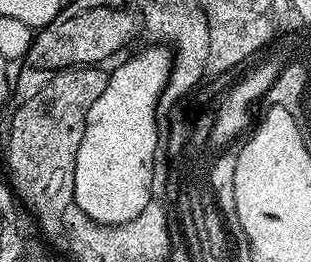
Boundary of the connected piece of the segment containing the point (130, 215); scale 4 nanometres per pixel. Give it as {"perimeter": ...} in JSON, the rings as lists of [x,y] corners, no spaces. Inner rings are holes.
{"perimeter":[[[162,45],[147,46],[110,72],[100,105],[92,112],[92,121],[86,127],[86,143],[76,153],[73,201],[73,206],[79,207],[91,224],[120,226],[138,217],[150,205],[153,159],[158,141],[157,103],[171,70],[172,55],[166,51]]]}

